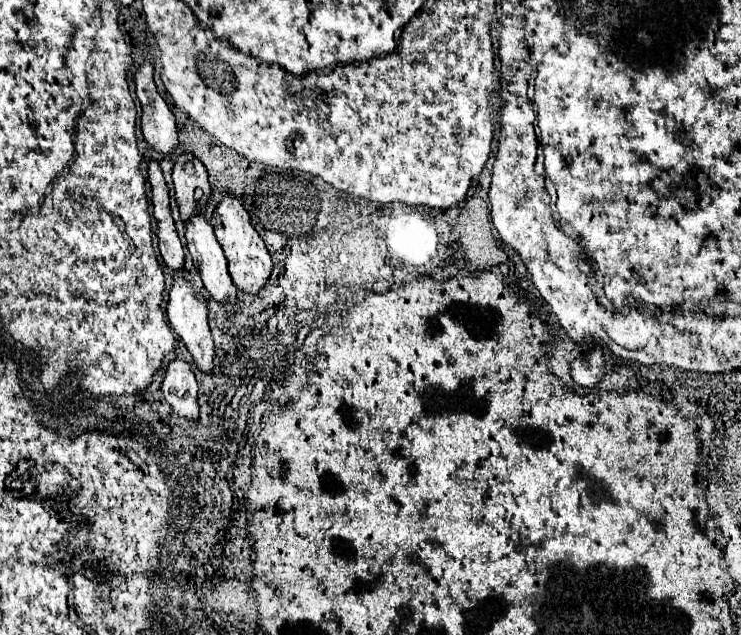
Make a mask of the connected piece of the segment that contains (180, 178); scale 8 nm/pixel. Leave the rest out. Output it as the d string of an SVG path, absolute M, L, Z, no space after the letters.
M180 153L174 161L172 181L176 189L176 203L180 207L180 215L186 221L196 211L200 211L210 197L206 167L192 153Z

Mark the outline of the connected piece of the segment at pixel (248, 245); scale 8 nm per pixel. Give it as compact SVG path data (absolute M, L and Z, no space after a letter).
M226 193L220 199L220 203L216 205L210 223L216 231L218 243L222 245L222 249L226 253L228 271L230 271L232 281L236 283L236 287L246 291L246 293L258 293L262 289L262 285L266 283L270 271L272 271L272 259L268 255L268 249L266 249L262 237L250 225L250 217L248 217L244 205L240 203L240 199L234 197L232 193Z

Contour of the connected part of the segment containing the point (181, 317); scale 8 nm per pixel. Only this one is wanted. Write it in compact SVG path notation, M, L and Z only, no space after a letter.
M182 271L174 273L172 279L172 289L170 289L170 299L166 305L166 315L170 321L170 327L180 335L180 339L186 343L188 351L194 357L194 363L198 365L198 369L202 371L210 371L212 369L212 359L214 359L214 343L210 337L210 329L208 329L208 309L206 309L206 301L196 293L194 285L182 277Z

